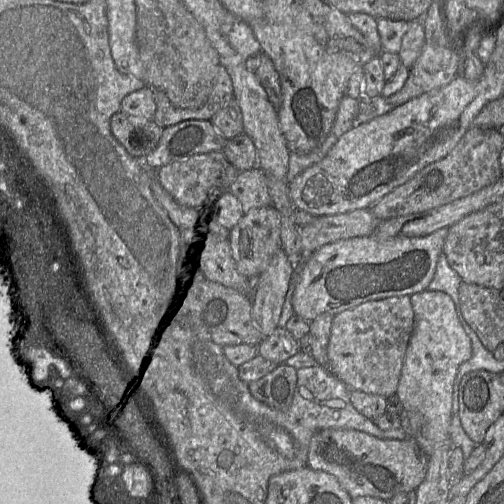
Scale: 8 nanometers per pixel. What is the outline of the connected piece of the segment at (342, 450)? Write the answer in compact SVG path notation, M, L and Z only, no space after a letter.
M324 429L310 441L307 466L335 476L351 498L370 496L390 500L400 492L414 491L423 482L428 471L428 457L413 439L379 439L364 432L349 429Z

